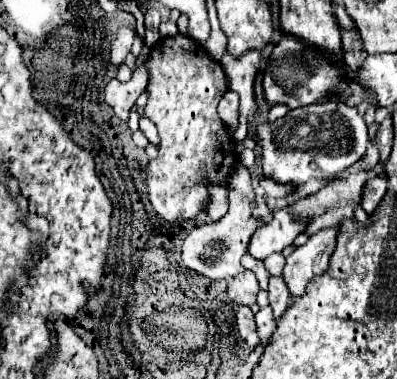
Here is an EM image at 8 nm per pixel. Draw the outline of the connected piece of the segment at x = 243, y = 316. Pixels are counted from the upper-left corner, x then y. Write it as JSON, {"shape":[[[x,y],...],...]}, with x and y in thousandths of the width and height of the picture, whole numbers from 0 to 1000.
{"shape":[[[597,813],[592,823],[592,855],[597,855],[597,871],[602,871],[602,887],[617,897],[627,881],[642,876],[642,844],[637,844],[637,823],[632,813]]]}

